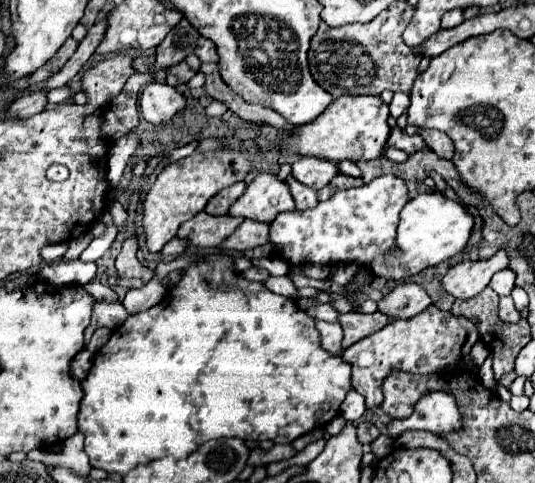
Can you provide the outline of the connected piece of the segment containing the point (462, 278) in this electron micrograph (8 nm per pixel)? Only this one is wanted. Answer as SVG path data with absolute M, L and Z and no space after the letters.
M498 250L488 260L464 260L454 264L442 278L442 286L454 298L468 300L478 296L492 280L498 270L508 268L506 250Z

